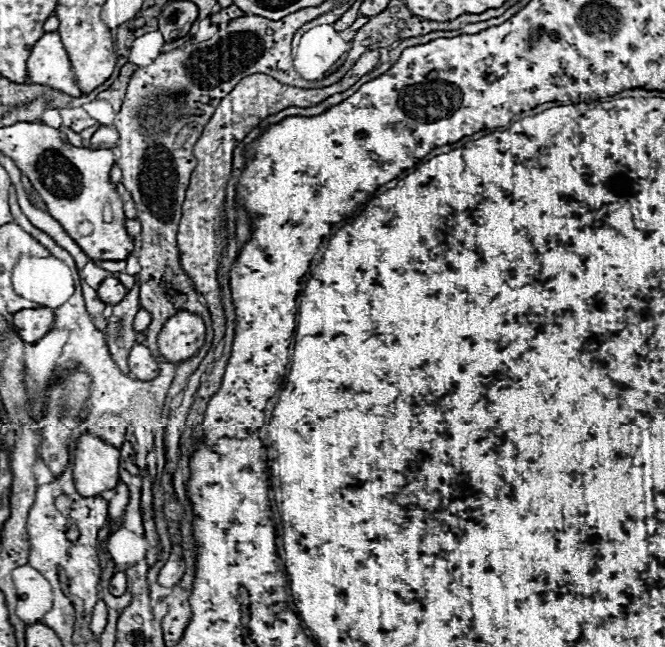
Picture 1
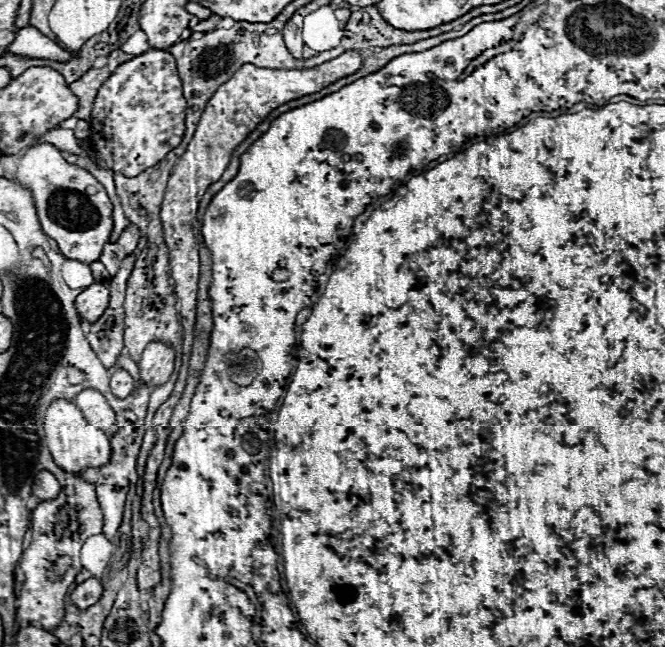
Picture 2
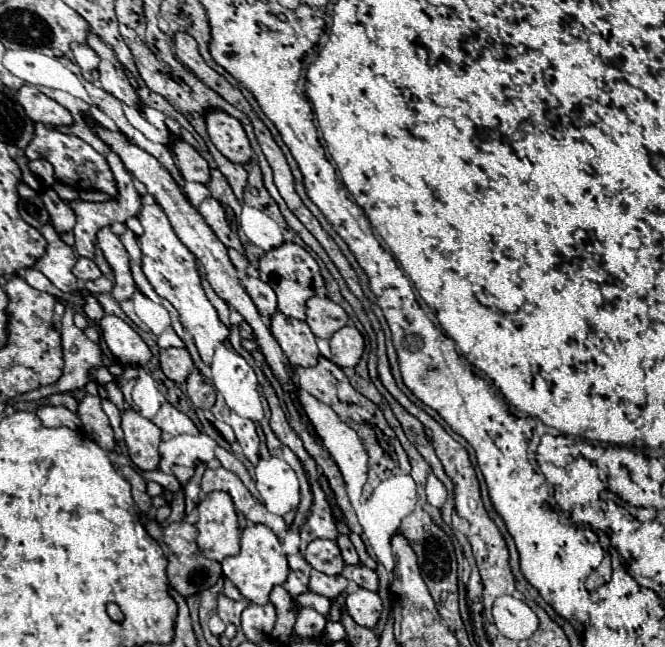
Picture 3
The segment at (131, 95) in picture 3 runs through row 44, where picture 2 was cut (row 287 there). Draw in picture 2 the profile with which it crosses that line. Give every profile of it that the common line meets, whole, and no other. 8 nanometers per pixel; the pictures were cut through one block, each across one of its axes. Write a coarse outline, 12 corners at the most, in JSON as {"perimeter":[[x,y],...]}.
{"perimeter":[[94,282],[76,298],[80,318],[96,322],[108,308],[110,290]]}

